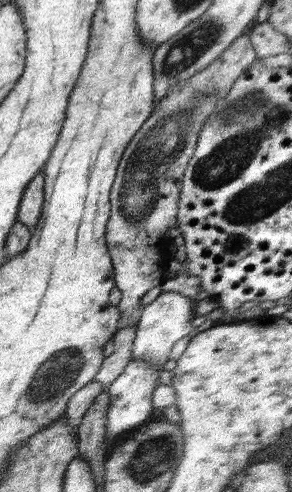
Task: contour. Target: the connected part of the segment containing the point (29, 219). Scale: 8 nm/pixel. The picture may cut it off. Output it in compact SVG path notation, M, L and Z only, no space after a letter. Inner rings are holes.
M43 172L34 176L34 180L26 186L23 193L22 204L19 206L18 219L23 225L35 228L39 218L42 217L43 206L45 204L45 174Z

